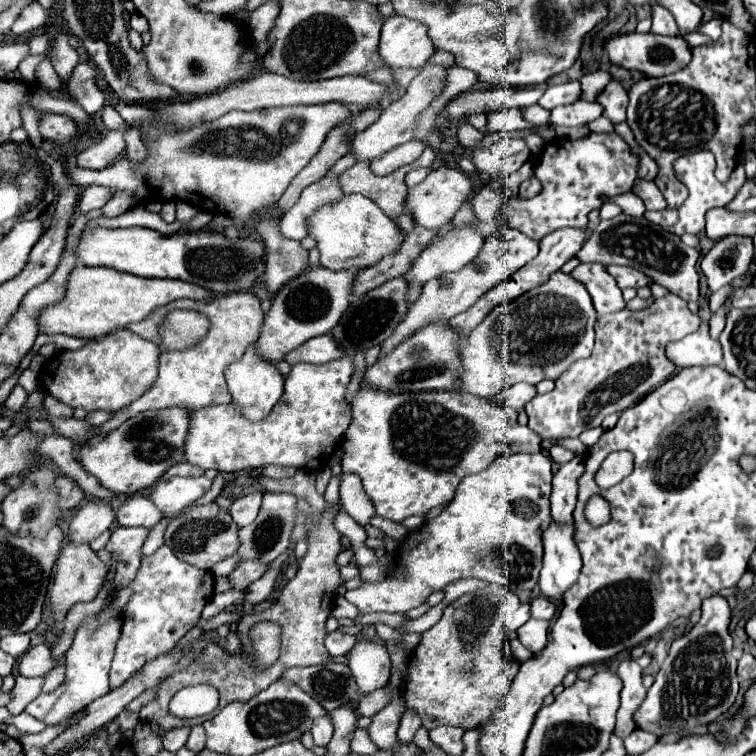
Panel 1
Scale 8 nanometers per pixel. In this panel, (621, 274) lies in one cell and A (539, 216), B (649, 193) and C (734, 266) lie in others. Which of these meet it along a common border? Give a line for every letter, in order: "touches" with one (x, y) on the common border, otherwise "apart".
A: apart
B: apart
C: apart

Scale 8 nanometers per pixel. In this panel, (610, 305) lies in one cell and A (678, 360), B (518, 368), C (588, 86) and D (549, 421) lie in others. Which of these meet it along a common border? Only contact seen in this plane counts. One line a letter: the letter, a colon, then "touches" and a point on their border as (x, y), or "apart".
A: apart
B: touches (587, 291)
C: apart
D: touches (611, 312)

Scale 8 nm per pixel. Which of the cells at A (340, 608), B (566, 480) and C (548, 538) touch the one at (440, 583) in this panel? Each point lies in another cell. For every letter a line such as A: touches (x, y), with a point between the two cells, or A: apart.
A: touches (351, 603)
B: touches (549, 496)
C: touches (542, 552)

